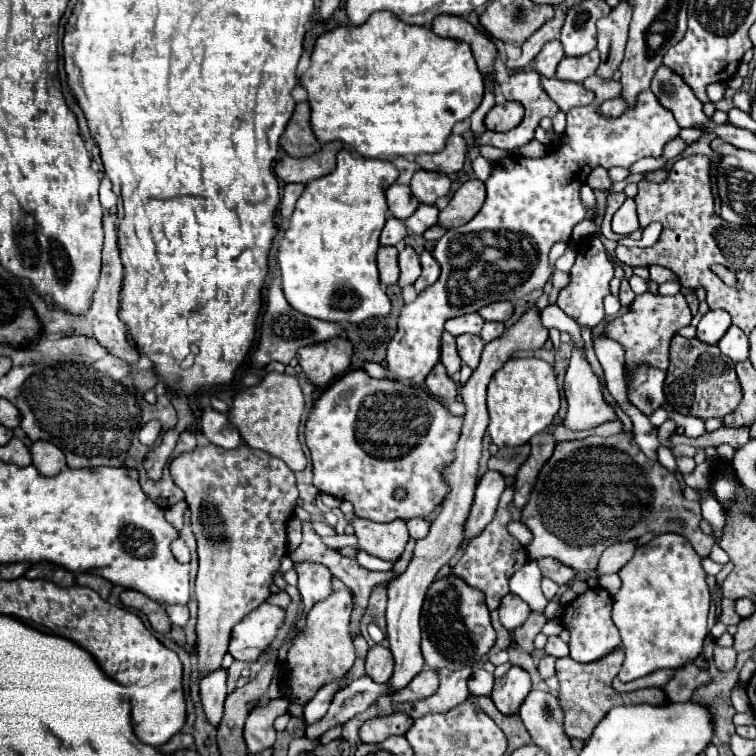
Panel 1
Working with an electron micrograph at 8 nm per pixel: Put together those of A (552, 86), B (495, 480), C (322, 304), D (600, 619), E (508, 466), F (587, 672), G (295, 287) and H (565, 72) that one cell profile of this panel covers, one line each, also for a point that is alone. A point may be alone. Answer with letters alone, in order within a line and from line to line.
A
B
C G
D
E
F
H

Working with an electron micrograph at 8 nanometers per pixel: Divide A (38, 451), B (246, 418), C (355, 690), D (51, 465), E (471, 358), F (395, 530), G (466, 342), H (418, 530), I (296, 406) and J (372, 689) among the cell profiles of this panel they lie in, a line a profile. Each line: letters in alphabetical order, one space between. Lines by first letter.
A D
B I
C J
E G
F
H

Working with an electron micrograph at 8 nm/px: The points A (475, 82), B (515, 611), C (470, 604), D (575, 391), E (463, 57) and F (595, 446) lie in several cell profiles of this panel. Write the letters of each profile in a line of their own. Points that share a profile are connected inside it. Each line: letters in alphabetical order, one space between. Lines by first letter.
A E
B
C
D
F

